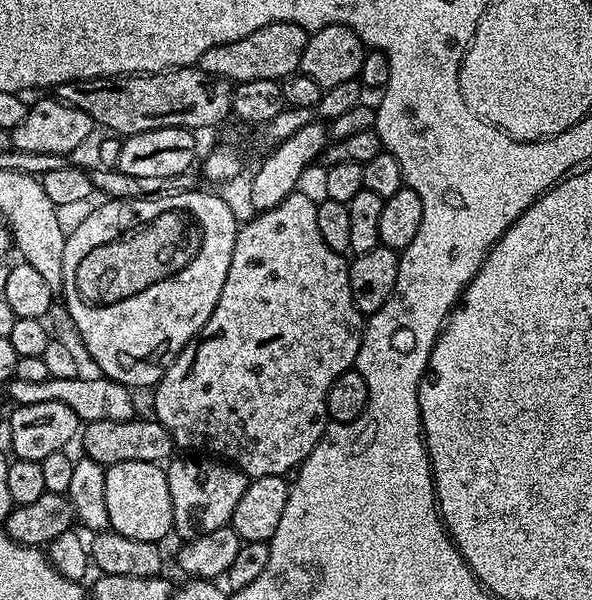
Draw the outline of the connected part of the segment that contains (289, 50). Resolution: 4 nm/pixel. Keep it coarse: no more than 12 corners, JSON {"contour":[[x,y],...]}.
{"contour":[[291,20],[205,50],[197,66],[235,84],[300,71],[308,35]]}

